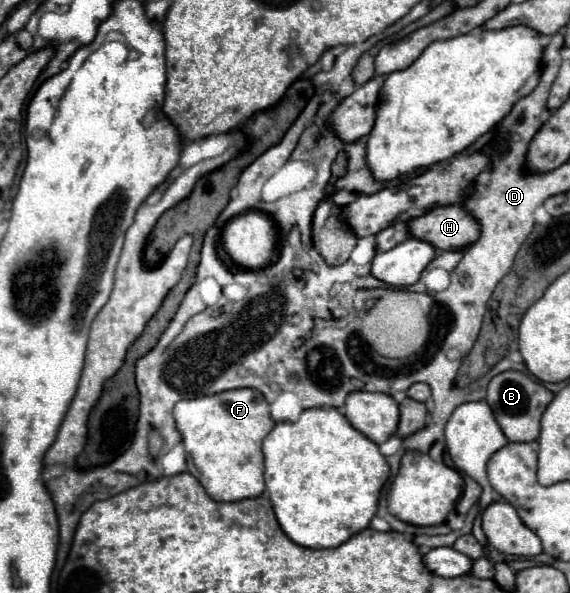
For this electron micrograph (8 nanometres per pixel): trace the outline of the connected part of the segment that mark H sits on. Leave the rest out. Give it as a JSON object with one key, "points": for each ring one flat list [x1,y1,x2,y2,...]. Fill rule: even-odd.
{"points":[[464,204,438,206,410,222,414,238,430,242,438,250,462,250,478,240,478,222]]}

